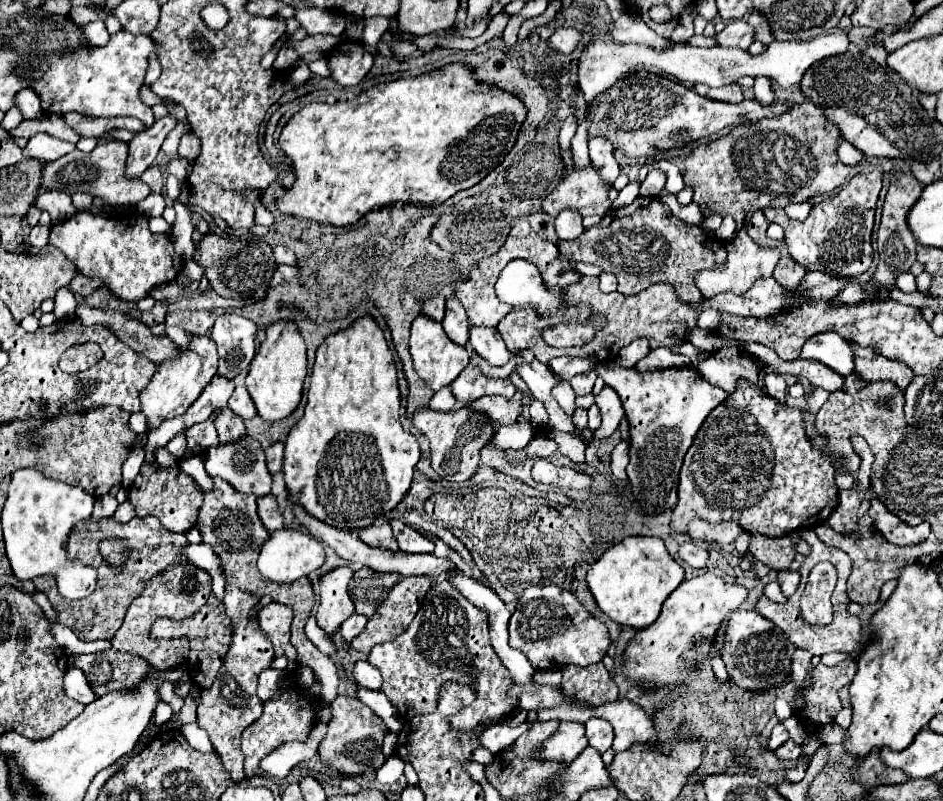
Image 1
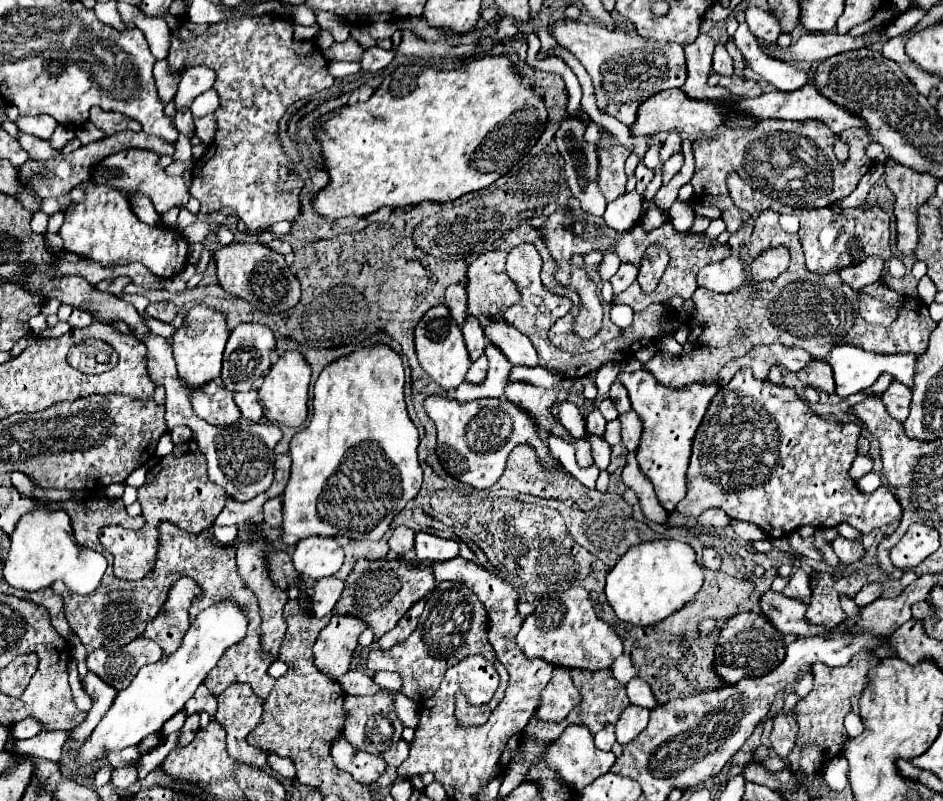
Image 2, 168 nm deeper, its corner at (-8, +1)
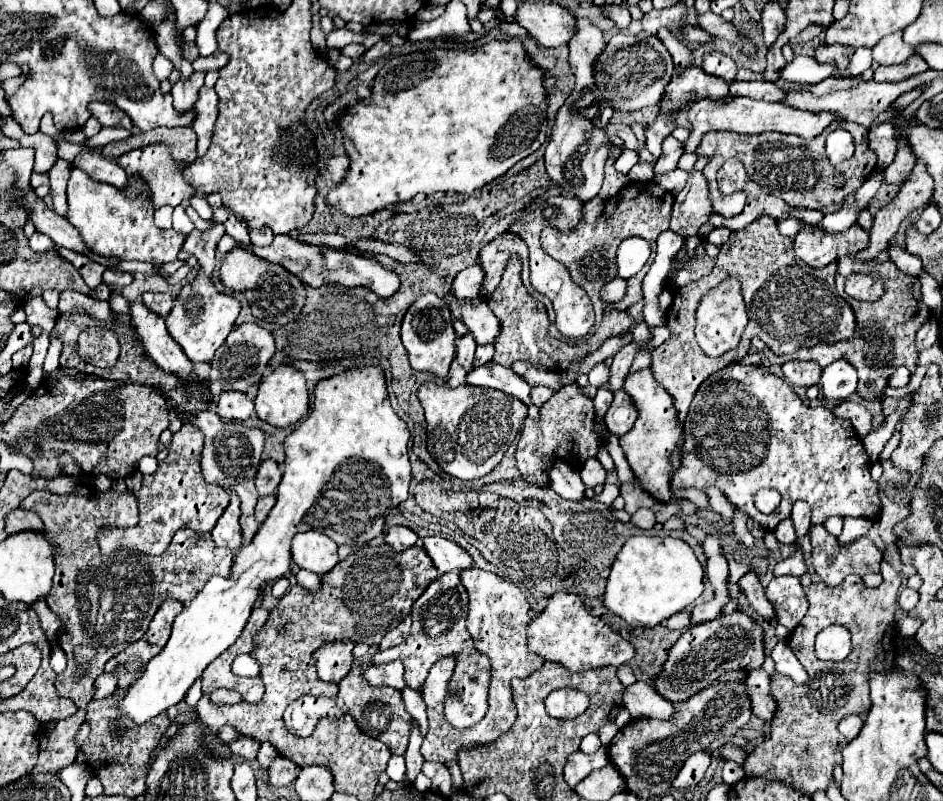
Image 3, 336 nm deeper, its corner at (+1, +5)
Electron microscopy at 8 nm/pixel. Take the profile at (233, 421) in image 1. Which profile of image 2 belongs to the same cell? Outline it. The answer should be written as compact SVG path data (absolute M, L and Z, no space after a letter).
M209 381L201 389L189 393L193 411L211 425L233 425L241 419L241 413L233 401L233 393Z

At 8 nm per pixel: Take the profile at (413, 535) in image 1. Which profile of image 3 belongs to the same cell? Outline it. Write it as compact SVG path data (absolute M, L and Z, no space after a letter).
M426 537L422 539L424 549L432 557L436 569L440 573L448 571L464 571L472 567L472 557L454 541L448 541L444 537Z

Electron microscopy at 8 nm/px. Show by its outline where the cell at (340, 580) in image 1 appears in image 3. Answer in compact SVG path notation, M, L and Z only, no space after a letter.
M338 641L338 643L328 643L314 653L318 675L322 677L322 681L338 685L348 675L354 659L352 649L354 643Z

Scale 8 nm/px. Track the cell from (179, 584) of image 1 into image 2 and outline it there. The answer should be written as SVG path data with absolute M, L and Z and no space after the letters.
M191 577L177 579L173 589L169 589L165 605L159 609L157 617L145 627L143 637L161 645L163 655L171 655L173 651L177 651L177 645L181 645L181 637L189 629L187 611L193 599L197 599L199 595L201 587Z

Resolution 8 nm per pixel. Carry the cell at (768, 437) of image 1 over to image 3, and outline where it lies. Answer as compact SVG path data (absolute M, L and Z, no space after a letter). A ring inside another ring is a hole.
M732 363L718 373L712 373L694 395L684 433L686 445L682 467L672 483L676 487L696 487L700 491L710 485L718 487L734 507L746 511L766 531L774 531L780 521L790 517L794 501L806 501L810 505L814 525L822 525L832 515L874 520L881 514L878 483L870 477L872 463L860 437L856 437L852 423L838 419L826 407L804 405L792 387L784 379L772 375L764 365ZM762 487L774 487L782 495L780 507L770 515L764 515L754 507L754 495Z

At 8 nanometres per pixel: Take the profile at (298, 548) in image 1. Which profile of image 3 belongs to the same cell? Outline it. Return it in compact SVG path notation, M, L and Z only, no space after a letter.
M320 531L296 533L292 539L292 561L300 569L324 575L340 561L338 545Z

